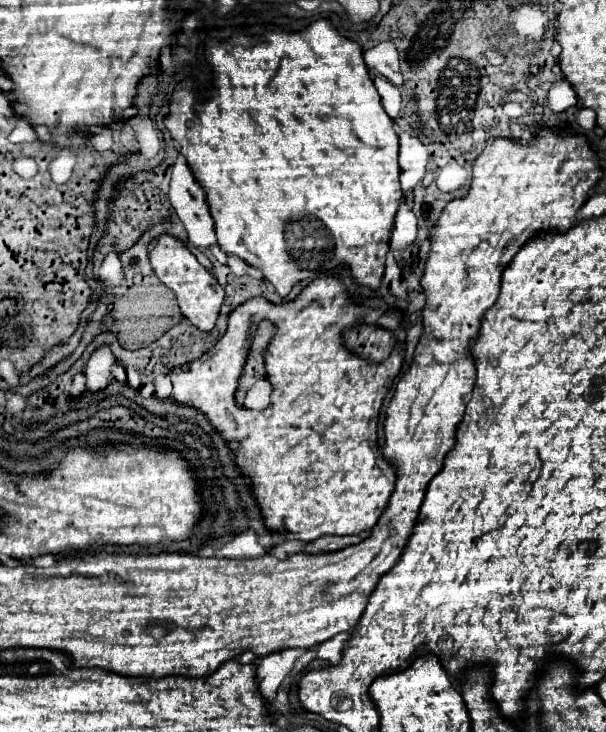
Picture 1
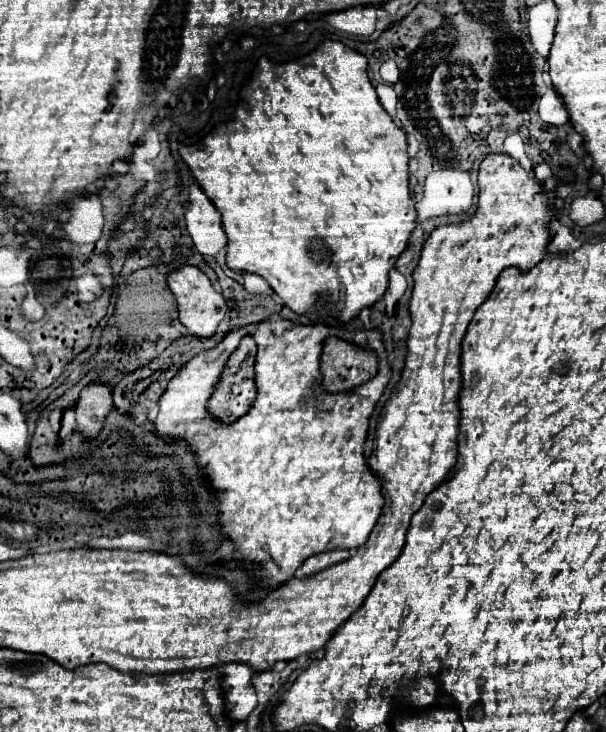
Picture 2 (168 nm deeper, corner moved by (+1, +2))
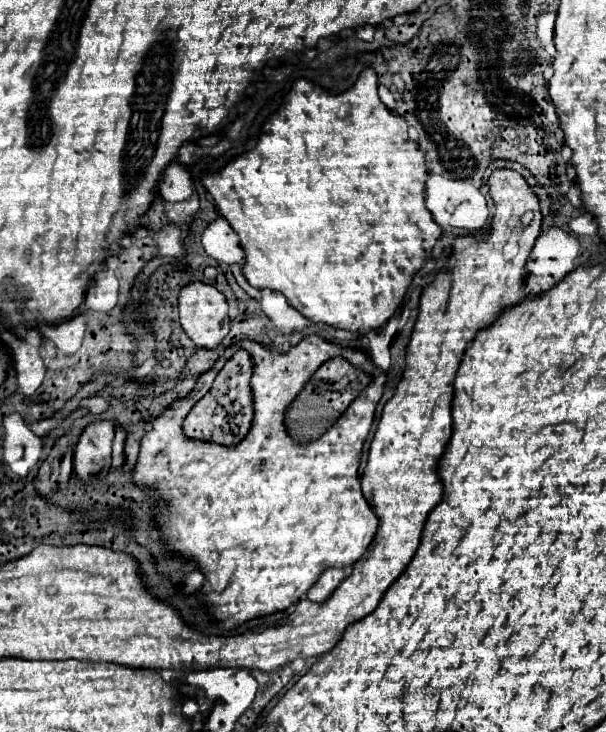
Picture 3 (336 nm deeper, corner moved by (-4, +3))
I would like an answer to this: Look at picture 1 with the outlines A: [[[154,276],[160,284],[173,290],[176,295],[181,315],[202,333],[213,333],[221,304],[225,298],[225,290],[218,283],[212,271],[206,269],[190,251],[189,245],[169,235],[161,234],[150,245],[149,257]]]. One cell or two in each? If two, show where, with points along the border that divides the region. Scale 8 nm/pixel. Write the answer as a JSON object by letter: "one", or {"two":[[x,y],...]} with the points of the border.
{"A":"one"}

